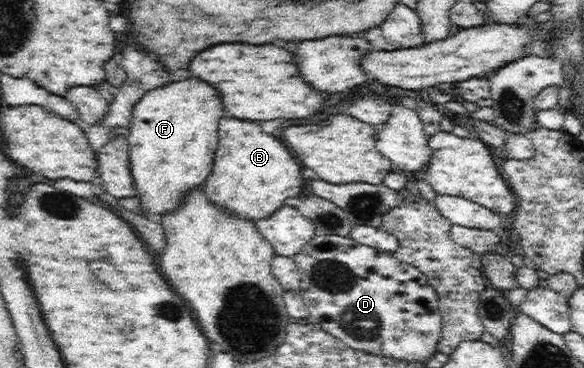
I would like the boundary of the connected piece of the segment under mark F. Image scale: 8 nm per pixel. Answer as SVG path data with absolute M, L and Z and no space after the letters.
M195 77L157 86L134 105L127 137L129 161L147 213L162 216L173 211L185 191L205 183L217 149L217 123L221 117L223 101L219 91Z

